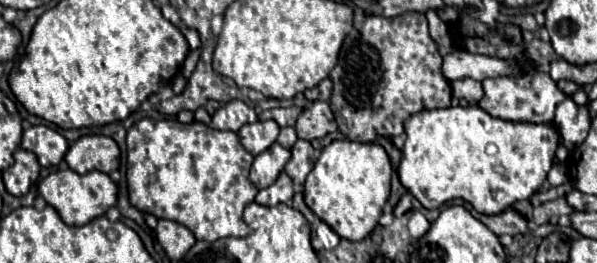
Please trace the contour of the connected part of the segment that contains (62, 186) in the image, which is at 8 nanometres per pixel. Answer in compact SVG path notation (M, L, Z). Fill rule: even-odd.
M66 169L66 171L54 171L46 179L42 179L38 183L38 193L50 207L58 211L58 215L66 225L86 225L90 219L104 215L108 207L116 203L118 187L106 173L90 171L86 175L78 175L76 171Z

